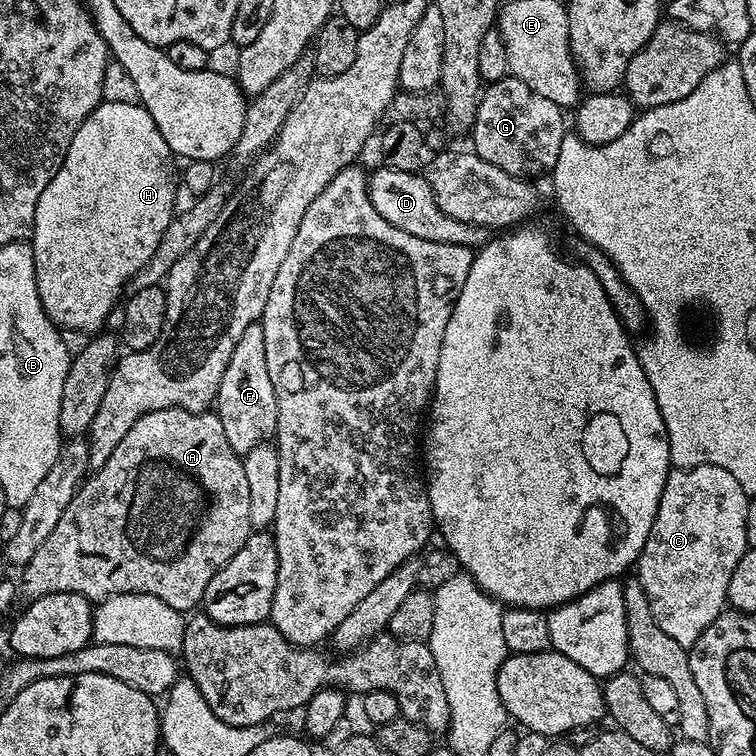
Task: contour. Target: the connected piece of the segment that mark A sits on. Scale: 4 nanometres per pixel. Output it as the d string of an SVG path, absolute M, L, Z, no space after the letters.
M181 408L154 410L150 414L142 414L142 418L138 418L138 422L130 426L130 430L126 430L126 438L122 438L122 442L114 446L114 454L110 454L110 458L106 458L106 462L81 484L70 506L66 506L62 518L58 518L58 526L54 526L50 538L46 538L42 546L38 546L34 558L30 558L30 562L24 565L22 592L23 595L25 592L28 598L59 592L77 592L93 602L101 602L109 596L122 595L125 592L140 592L160 598L167 606L188 614L195 609L192 608L195 604L197 607L203 601L206 586L210 586L210 578L214 578L214 574L218 574L218 570L222 570L222 566L226 566L226 562L230 562L230 558L234 558L234 554L242 550L252 531L254 529L250 522L250 489L246 482L244 461L241 453L234 451L230 442L226 442L226 430L222 430L222 422L216 417L215 411L191 412Z

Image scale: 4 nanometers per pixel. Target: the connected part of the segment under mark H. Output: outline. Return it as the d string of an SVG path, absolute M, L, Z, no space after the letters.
M102 102L78 126L58 174L50 178L50 186L38 198L30 237L38 298L42 298L42 306L57 328L99 333L112 307L121 303L120 291L123 293L134 274L150 262L150 254L158 250L158 242L162 242L162 234L166 234L166 226L177 211L178 168L172 163L174 157L166 138L139 102Z

